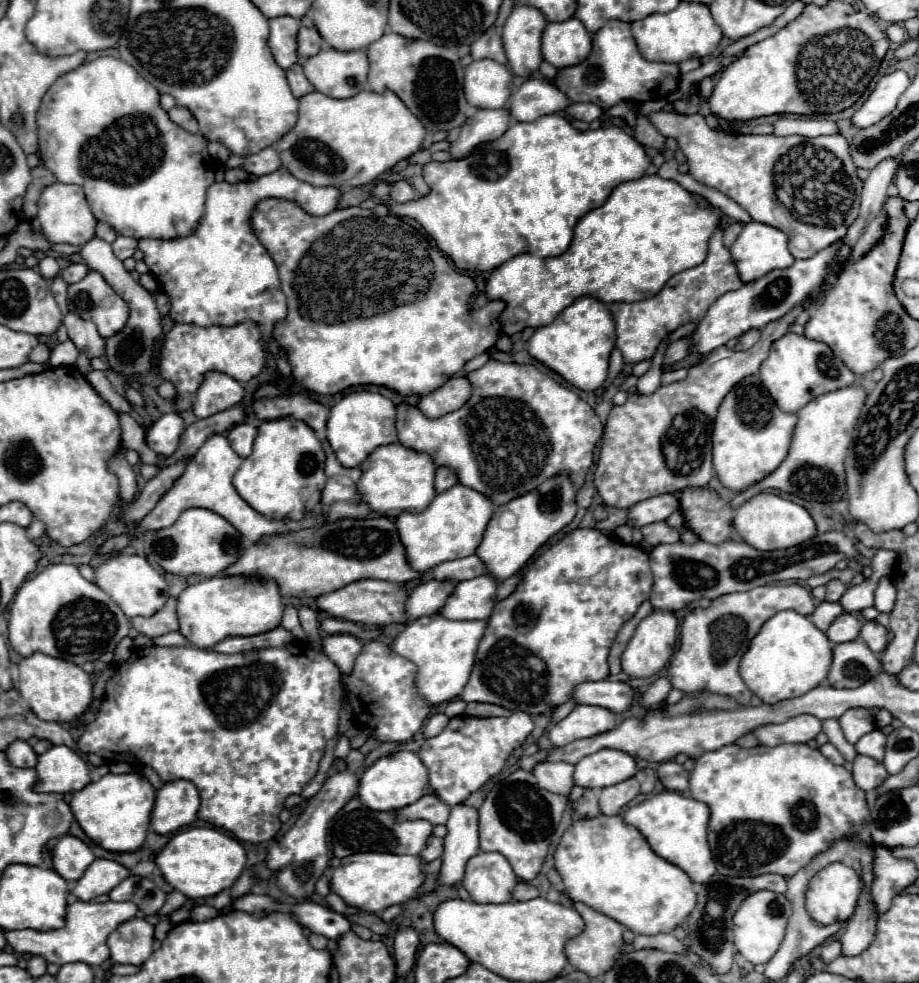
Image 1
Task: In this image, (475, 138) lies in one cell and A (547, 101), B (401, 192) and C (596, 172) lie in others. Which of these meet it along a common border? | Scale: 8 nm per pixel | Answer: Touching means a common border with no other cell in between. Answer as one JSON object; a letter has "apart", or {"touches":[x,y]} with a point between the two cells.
{"A":{"touches":[510,114]},"B":"apart","C":{"touches":[482,143]}}

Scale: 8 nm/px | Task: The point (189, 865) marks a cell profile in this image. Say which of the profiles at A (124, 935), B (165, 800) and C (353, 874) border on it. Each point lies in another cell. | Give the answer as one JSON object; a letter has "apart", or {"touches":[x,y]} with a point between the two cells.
{"A":"apart","B":{"touches":[180,829]},"C":"apart"}

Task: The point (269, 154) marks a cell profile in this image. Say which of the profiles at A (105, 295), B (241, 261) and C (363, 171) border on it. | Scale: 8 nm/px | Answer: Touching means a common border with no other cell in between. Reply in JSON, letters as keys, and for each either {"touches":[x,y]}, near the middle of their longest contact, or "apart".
{"A":"apart","B":{"touches":[266,173]},"C":{"touches":[278,154]}}

